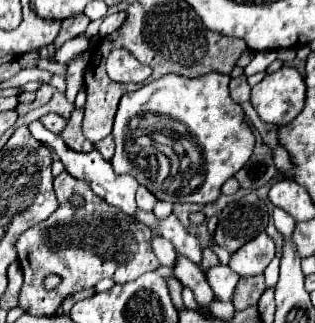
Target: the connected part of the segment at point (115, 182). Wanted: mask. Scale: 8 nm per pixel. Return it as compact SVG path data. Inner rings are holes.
M31 122L31 124L29 124L29 130L31 130L31 134L33 134L39 142L49 144L49 146L57 152L57 156L61 158L65 170L67 170L73 178L87 182L89 188L91 188L99 198L103 198L107 204L117 206L119 210L123 210L123 212L125 212L127 216L131 216L131 218L137 218L135 192L137 192L137 186L139 186L139 184L137 184L137 180L135 180L133 176L129 176L129 174L125 174L125 176L123 176L123 174L115 174L111 162L109 162L109 160L103 160L103 156L99 156L97 150L93 150L93 152L89 152L89 154L69 150L67 144L63 142L63 138L57 136L57 134L53 134L53 132L49 132L41 122ZM43 134L45 134L45 136L43 136Z

